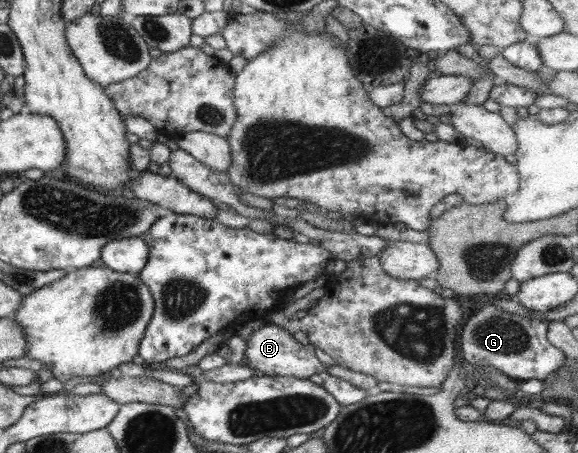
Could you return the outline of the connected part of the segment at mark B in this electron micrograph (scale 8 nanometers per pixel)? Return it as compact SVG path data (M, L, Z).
M266 321L262 327L248 338L245 360L241 364L260 370L264 376L285 376L306 380L316 373L325 375L327 366L316 357L314 349L315 346L310 343L302 345L302 343L296 341L293 335L283 327Z

